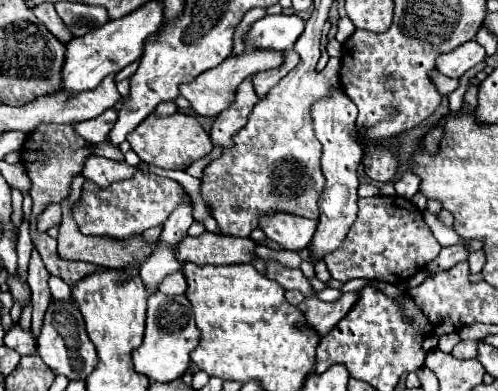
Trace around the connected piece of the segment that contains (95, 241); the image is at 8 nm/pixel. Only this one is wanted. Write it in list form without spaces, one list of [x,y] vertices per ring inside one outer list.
[[[77,175],[77,181],[73,181],[73,189],[71,189],[69,199],[65,199],[61,203],[61,207],[63,207],[63,221],[61,221],[59,235],[57,235],[57,253],[59,253],[59,257],[67,259],[67,261],[87,261],[87,263],[93,263],[93,265],[99,265],[99,267],[107,267],[107,269],[125,269],[125,267],[137,265],[137,263],[143,265],[145,257],[153,251],[153,245],[157,245],[157,241],[147,243],[143,235],[141,237],[133,237],[133,241],[109,241],[107,237],[83,235],[77,229],[77,223],[73,221],[73,215],[71,215],[71,203],[81,197],[83,181],[85,179],[81,175]]]

